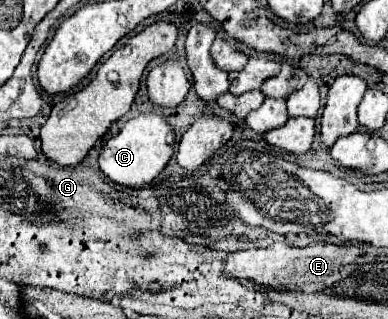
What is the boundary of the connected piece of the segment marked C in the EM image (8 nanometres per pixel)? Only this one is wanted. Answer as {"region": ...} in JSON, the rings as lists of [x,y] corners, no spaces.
{"region":[[[140,113],[138,117],[132,117],[122,123],[120,131],[110,137],[104,147],[100,149],[98,165],[104,175],[108,175],[110,181],[128,185],[128,187],[142,187],[150,183],[158,173],[164,169],[164,165],[174,155],[176,147],[176,133],[168,119],[162,113]]]}

